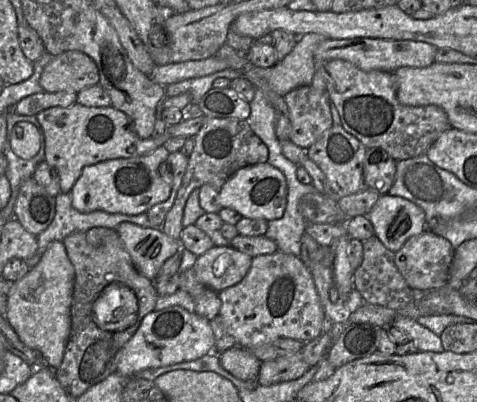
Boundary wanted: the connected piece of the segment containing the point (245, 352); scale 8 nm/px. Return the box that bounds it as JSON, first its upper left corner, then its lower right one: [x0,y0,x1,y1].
[219,346,261,381]

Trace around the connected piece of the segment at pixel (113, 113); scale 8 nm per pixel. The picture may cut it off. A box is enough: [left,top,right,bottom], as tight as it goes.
[36,103,205,193]

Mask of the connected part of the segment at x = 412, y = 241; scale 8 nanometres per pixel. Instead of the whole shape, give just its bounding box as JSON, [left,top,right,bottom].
[395,230,454,291]

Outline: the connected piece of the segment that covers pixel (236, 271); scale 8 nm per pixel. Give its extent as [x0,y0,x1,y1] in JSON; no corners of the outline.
[193,246,252,292]

